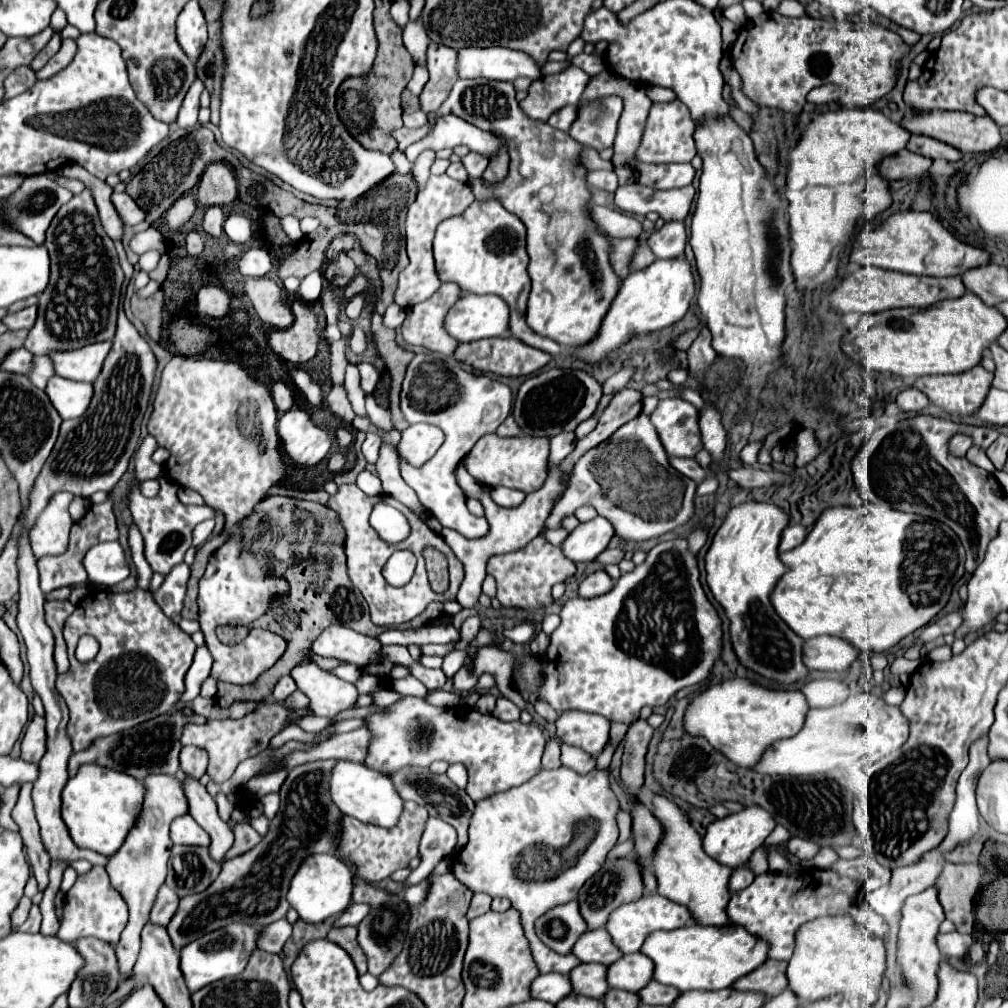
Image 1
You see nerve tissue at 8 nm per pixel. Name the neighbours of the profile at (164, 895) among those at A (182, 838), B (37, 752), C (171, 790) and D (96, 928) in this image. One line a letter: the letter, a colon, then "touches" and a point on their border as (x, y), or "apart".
A: apart
B: apart
C: touches (154, 902)
D: apart

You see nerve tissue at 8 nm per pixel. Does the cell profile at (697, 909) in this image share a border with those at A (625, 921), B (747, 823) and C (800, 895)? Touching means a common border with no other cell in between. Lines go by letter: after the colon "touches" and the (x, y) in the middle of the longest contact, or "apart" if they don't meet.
A: touches (678, 904)
B: touches (714, 858)
C: touches (726, 909)

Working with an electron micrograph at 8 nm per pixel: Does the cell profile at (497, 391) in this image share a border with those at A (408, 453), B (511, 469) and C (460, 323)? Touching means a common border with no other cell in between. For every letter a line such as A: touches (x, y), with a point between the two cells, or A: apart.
A: touches (437, 450)
B: touches (476, 442)
C: apart

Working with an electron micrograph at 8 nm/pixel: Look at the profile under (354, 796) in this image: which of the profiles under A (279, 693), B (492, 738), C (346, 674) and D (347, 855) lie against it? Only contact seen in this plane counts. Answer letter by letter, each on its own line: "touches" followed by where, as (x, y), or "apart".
A: apart
B: touches (376, 769)
C: apart
D: touches (375, 824)

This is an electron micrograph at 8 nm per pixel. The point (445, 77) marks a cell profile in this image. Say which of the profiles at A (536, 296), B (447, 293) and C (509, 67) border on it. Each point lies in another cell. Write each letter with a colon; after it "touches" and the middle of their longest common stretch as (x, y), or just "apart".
A: touches (449, 92)
B: apart
C: touches (455, 65)

